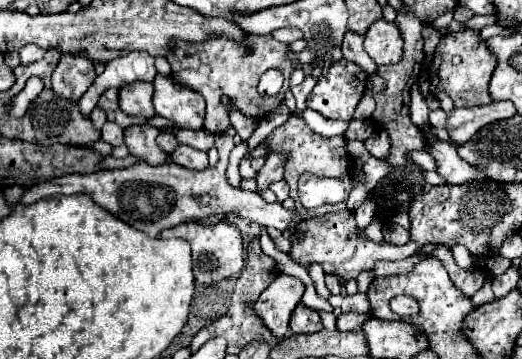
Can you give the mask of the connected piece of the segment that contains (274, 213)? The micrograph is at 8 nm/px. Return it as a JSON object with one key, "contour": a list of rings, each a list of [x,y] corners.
{"contour":[[[221,133],[215,135],[215,146],[219,149],[219,161],[216,167],[208,167],[206,171],[190,171],[186,167],[178,167],[176,163],[164,163],[164,165],[148,165],[148,163],[138,163],[128,169],[108,169],[108,171],[96,171],[88,175],[64,175],[60,179],[50,179],[46,183],[38,183],[30,189],[24,191],[24,195],[18,203],[22,205],[32,205],[44,197],[52,197],[58,193],[64,195],[88,195],[110,211],[112,215],[120,217],[124,223],[136,227],[138,231],[158,237],[162,229],[176,227],[180,223],[188,223],[190,219],[206,219],[216,213],[236,213],[238,217],[256,221],[258,225],[264,227],[274,227],[284,231],[288,223],[300,223],[304,217],[296,211],[284,209],[282,203],[266,203],[258,193],[252,191],[242,191],[234,189],[226,183],[226,165],[229,163],[229,155],[235,144],[233,137]]]}

